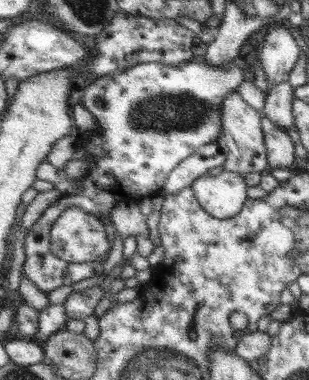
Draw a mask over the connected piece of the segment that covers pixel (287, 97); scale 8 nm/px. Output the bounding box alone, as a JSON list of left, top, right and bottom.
[258,81,293,130]

